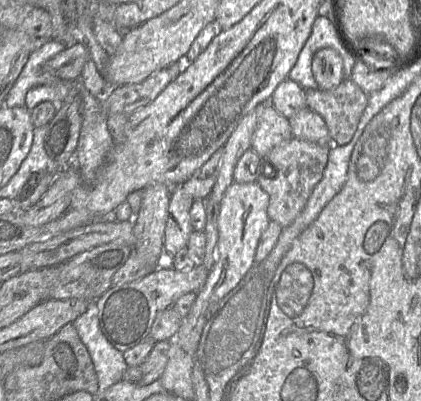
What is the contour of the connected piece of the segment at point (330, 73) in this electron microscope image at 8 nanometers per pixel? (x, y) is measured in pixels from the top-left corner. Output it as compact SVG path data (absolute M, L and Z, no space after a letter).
M320 49L313 56L312 73L319 89L334 89L344 80L343 60L334 49Z

